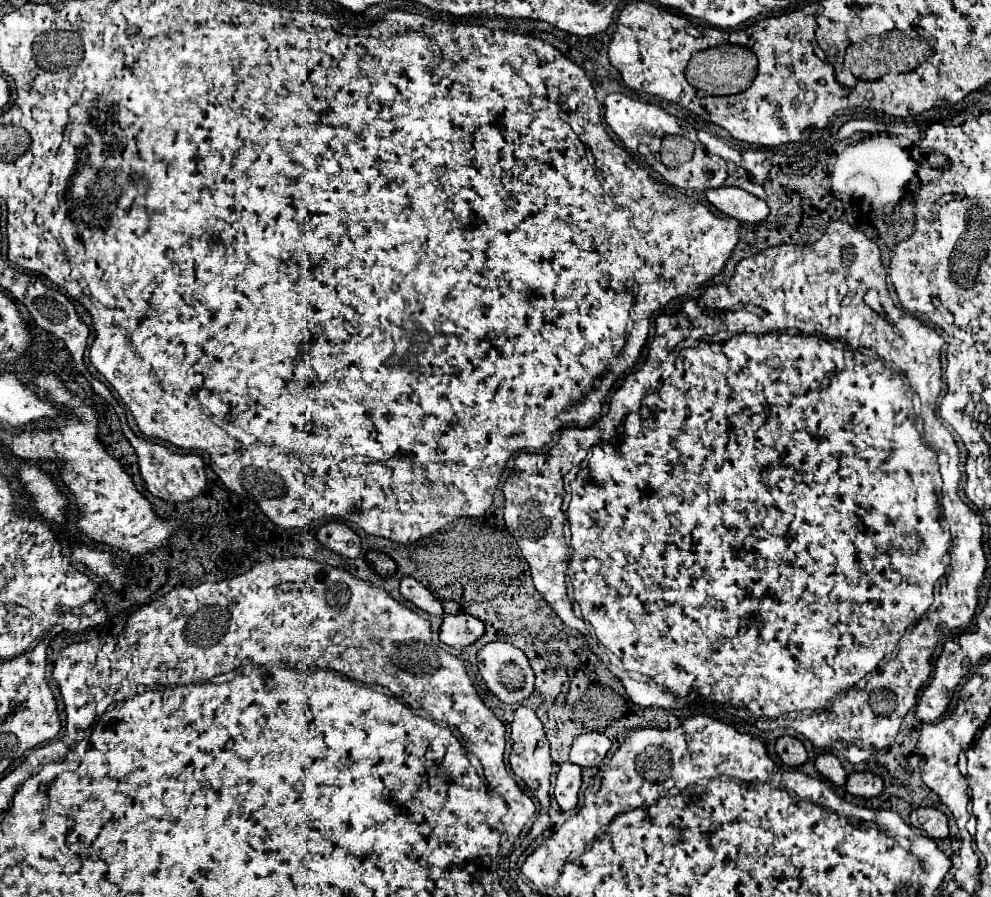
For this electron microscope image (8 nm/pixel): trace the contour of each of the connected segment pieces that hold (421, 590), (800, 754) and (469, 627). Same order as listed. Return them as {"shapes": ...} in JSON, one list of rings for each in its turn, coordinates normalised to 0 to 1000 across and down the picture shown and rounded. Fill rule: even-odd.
{"shapes":[[[[407,643],[405,645],[405,663],[415,670],[417,674],[421,674],[423,679],[431,681],[433,686],[447,686],[447,679],[445,679],[445,672],[437,666],[437,661],[427,654],[421,645],[417,643]]],[[[798,819],[786,822],[784,824],[784,831],[782,831],[782,837],[784,837],[786,846],[794,855],[806,855],[806,853],[810,853],[814,848],[812,831],[804,822],[798,822]]],[[[471,683],[449,686],[445,701],[443,701],[443,712],[449,719],[469,721],[469,719],[475,719],[477,715],[481,715],[487,708],[487,703],[489,703],[487,695],[477,686],[471,686]]]]}

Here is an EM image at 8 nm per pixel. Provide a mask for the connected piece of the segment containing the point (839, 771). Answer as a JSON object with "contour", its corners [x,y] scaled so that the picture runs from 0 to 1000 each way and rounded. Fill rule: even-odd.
{"contour":[[[826,839],[824,846],[822,846],[822,855],[830,866],[835,866],[843,875],[851,875],[853,868],[855,868],[855,862],[849,855],[847,846],[843,842],[839,842],[839,839]]]}

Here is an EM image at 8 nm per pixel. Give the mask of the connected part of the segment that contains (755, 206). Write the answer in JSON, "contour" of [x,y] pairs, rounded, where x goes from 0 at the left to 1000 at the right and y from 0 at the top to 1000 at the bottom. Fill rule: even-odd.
{"contour":[[[726,208],[711,213],[713,224],[721,229],[734,242],[750,249],[766,249],[776,240],[776,231],[766,220],[746,211],[746,208]]]}

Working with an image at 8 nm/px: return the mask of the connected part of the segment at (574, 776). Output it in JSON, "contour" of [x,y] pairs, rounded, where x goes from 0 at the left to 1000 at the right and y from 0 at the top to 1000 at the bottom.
{"contour":[[[574,848],[568,851],[564,855],[560,871],[560,891],[568,904],[576,904],[582,900],[584,877],[586,877],[586,857]]]}

